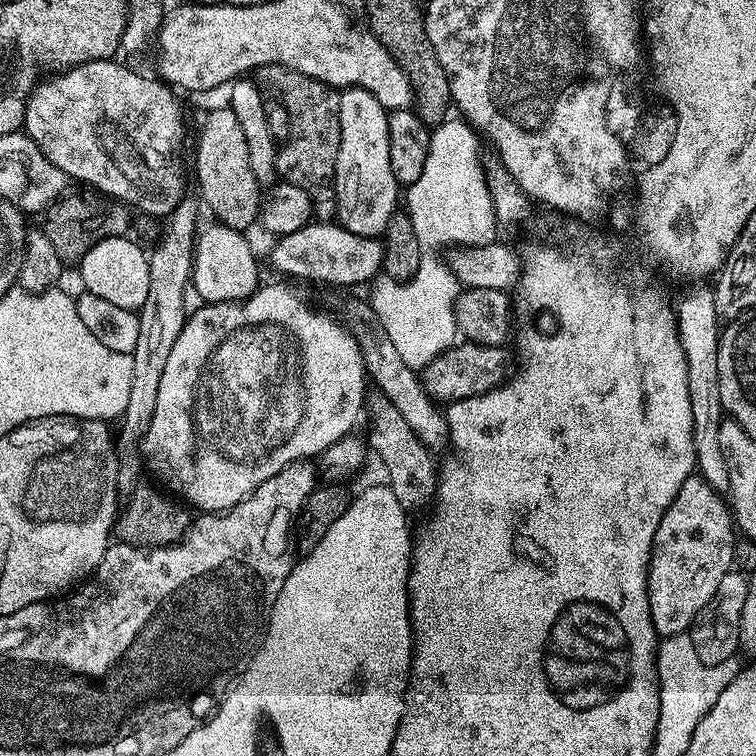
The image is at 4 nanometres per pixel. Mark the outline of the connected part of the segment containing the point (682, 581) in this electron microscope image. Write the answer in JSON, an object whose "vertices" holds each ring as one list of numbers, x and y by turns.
{"vertices":[[693,474,686,482,682,482,682,490,678,490,674,502,670,502,666,514,662,514,662,522,658,522,652,543,652,563,648,570,648,605,654,626,661,637,687,633,698,613,708,605,710,598,714,598,714,590,718,590,722,578,733,571,732,555,738,532,729,505,725,497,723,500,720,496,723,495,711,488,703,476]]}

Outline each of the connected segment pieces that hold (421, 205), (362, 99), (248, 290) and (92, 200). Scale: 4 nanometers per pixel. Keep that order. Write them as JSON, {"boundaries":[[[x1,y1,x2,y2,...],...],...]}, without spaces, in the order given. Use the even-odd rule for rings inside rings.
{"boundaries":[[[445,119,443,124,437,124,431,129,428,138,428,153,426,154,426,167,418,182,407,185,408,205,406,211,414,222,416,237,421,249,444,248,447,244,460,244,458,246,489,245,493,243,498,227,498,219,492,208,491,194,485,176,485,165,480,156,480,144,476,141,477,133,471,124,463,119]],[[345,88,340,97,340,149,336,163,334,187,336,198,334,212,338,223,356,235,379,237,398,210,396,191,398,185,394,170,390,170,390,134,388,133,388,112,380,105,378,98,361,88]],[[211,222,199,229,194,236,194,259,190,283,198,288,199,294,209,304,239,302,256,291,261,283,256,269,256,256,248,245,248,236,235,232,219,222]],[[88,194,92,196,68,196,61,195,60,199,54,204,49,204,43,213,44,228,42,234,54,246,54,254,58,254,61,262,79,262,84,255,98,242,109,240,115,236,127,237,128,232,128,212,129,209,121,204,119,200,113,200,103,194]]]}

